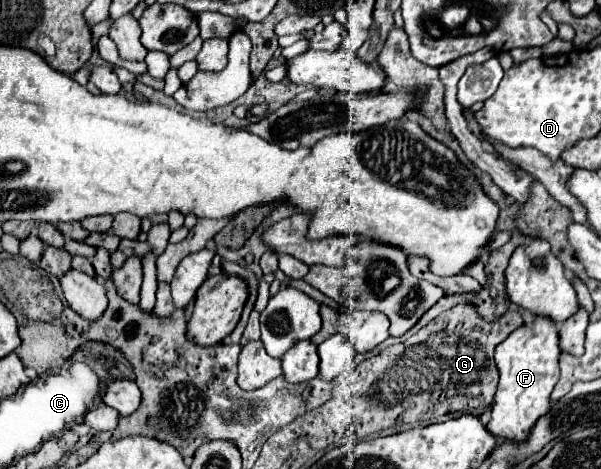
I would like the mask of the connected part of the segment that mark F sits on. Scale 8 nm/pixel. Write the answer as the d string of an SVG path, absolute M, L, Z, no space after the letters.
M542 316L534 318L532 328L522 326L520 330L514 330L502 344L498 344L496 364L500 370L500 384L494 394L492 418L486 424L492 436L506 438L514 444L528 440L536 420L550 410L550 394L560 378L558 358L558 326Z

